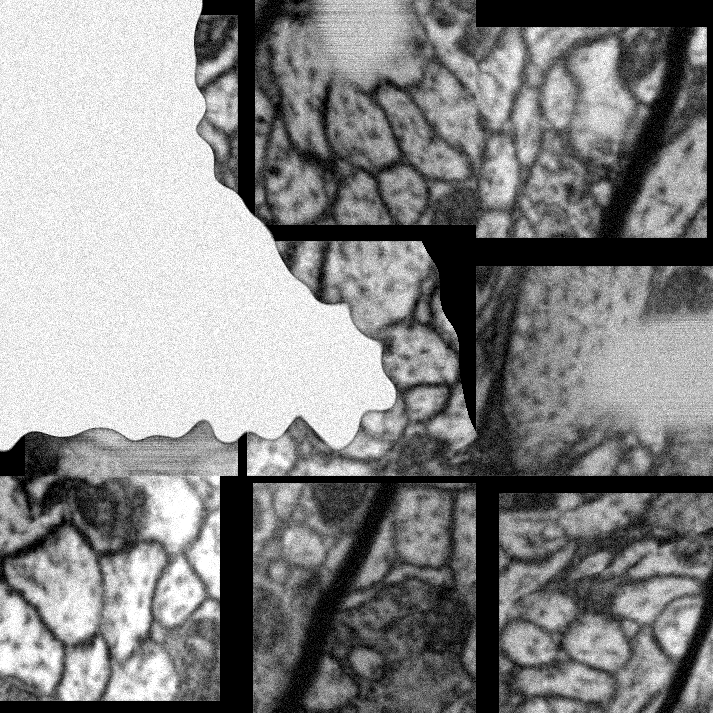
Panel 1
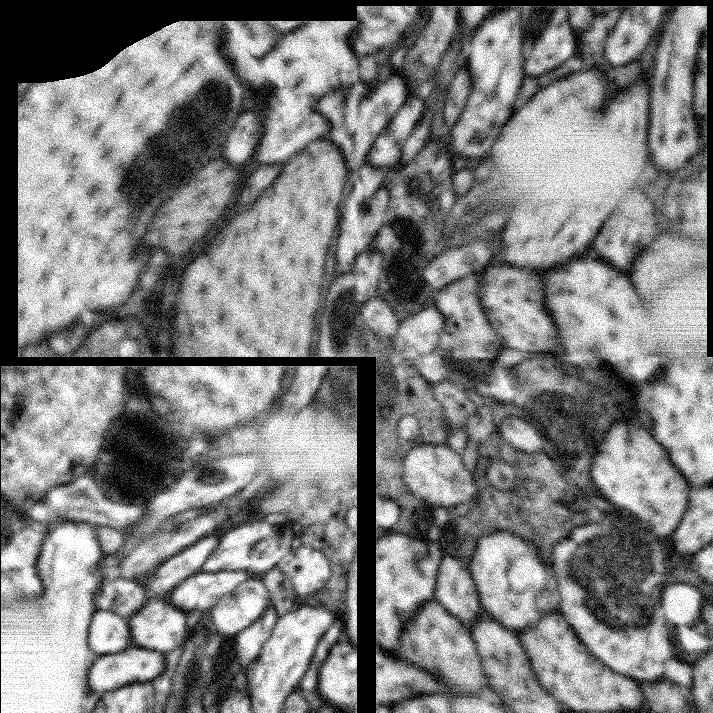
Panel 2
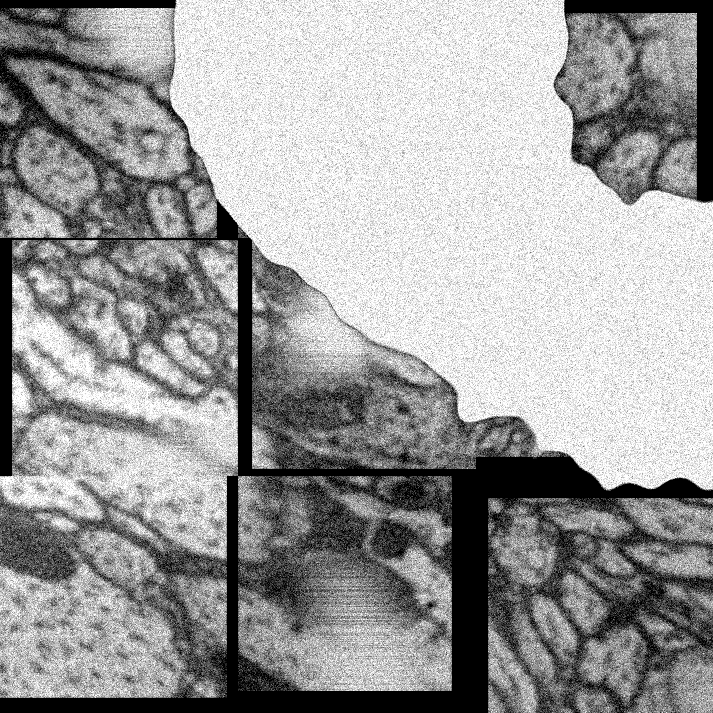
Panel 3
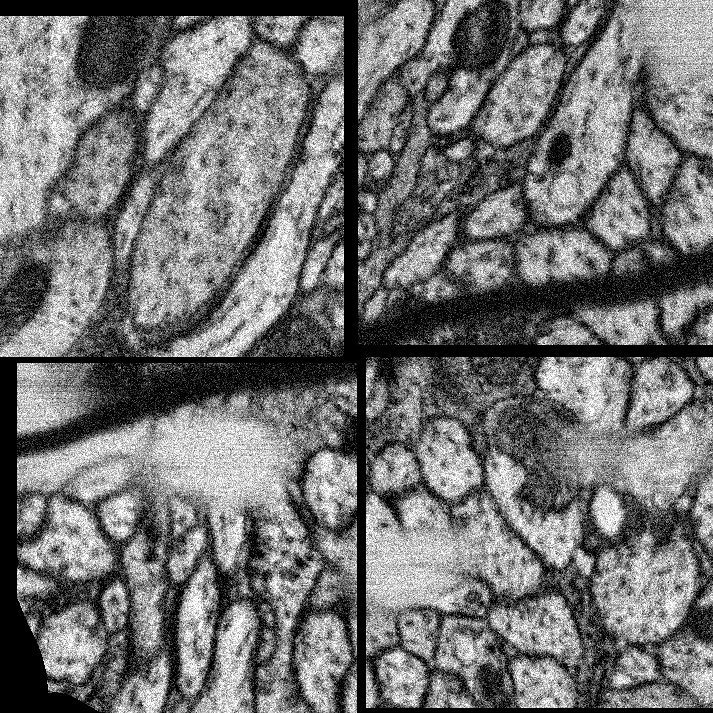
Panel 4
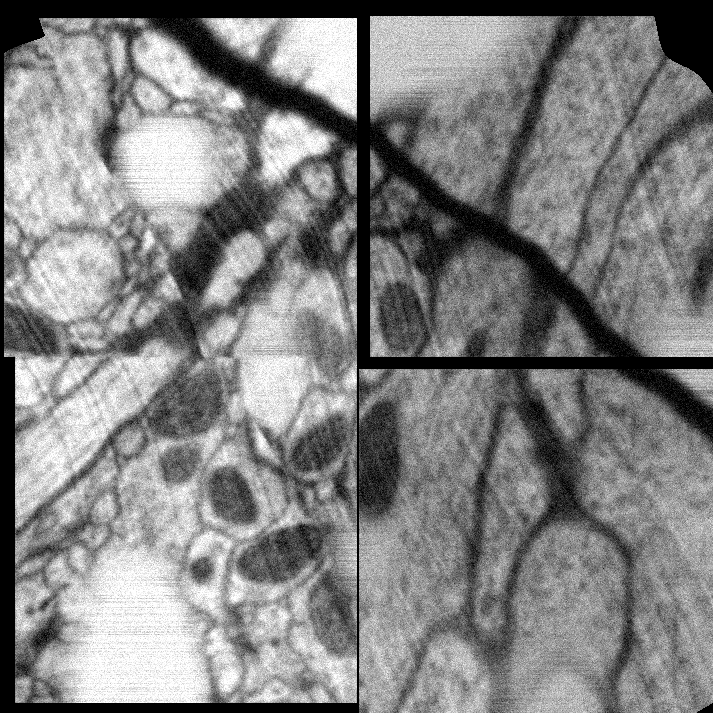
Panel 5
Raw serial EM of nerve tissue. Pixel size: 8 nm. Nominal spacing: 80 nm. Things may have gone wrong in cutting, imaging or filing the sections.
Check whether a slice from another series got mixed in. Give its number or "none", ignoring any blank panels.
5

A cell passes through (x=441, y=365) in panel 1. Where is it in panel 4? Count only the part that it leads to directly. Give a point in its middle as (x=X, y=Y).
(x=698, y=111)

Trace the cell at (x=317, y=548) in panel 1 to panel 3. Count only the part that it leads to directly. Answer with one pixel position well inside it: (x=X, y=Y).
(x=206, y=340)

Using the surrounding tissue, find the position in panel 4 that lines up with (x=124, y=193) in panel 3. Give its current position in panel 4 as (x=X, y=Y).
(x=502, y=176)

